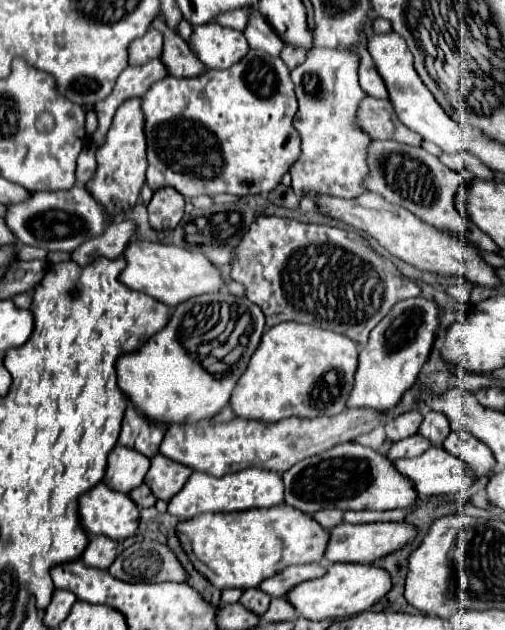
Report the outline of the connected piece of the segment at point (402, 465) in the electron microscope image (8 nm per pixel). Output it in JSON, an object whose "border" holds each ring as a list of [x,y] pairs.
{"border":[[[442,447],[428,449],[418,457],[394,459],[394,467],[412,481],[420,497],[466,491],[474,483],[470,469]]]}

